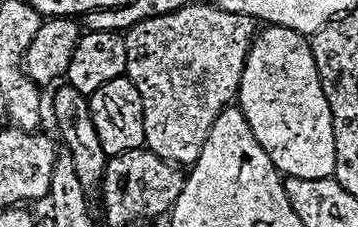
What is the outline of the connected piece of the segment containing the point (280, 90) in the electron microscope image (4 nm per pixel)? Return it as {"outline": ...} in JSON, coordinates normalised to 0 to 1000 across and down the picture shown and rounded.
{"outline":[[[771,115],[732,119],[698,189],[696,233],[690,238],[684,286],[679,291],[679,344],[673,348],[673,374],[662,388],[656,441],[676,502],[684,511],[687,537],[701,555],[701,590],[712,590],[723,643],[735,643],[735,661],[746,661],[746,678],[757,696],[763,727],[774,736],[777,758],[796,775],[858,784],[860,793],[916,793],[930,775],[930,753],[936,749],[936,590],[930,586],[930,524],[925,520],[919,454],[902,414],[902,379],[897,374],[897,348],[885,322],[866,181],[855,172],[844,145],[813,132],[810,123],[779,123]]]}

